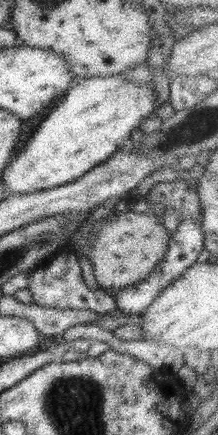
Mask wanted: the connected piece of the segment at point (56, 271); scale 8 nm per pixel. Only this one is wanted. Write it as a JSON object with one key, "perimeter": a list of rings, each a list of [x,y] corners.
{"perimeter":[[[62,252],[46,267],[37,267],[29,276],[28,289],[32,295],[31,302],[41,307],[89,310],[100,314],[110,314],[117,310],[116,301],[107,290],[87,287],[81,275],[78,256],[73,252]]]}

